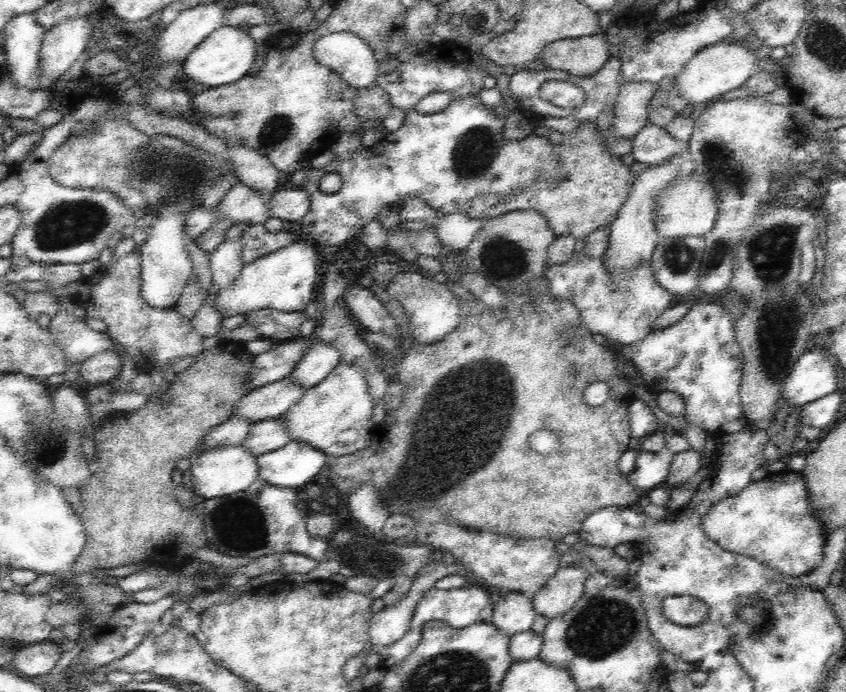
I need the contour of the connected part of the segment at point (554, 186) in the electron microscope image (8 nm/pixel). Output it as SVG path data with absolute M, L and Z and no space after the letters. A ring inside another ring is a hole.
M581 122L573 132L563 134L561 144L553 145L547 163L533 181L512 189L505 195L478 195L467 200L462 212L472 220L488 220L505 212L538 211L557 236L585 239L600 226L616 220L622 210L637 172L630 170L630 160L608 150L604 134L595 122Z

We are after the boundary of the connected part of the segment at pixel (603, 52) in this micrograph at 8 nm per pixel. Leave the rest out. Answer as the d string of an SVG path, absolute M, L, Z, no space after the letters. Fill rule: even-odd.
M605 32L582 38L556 40L542 52L547 68L566 71L576 76L596 74L611 57Z

